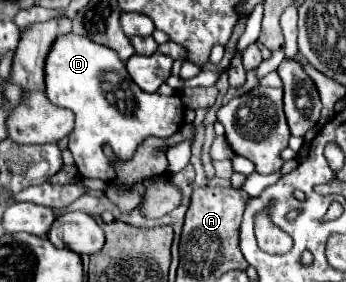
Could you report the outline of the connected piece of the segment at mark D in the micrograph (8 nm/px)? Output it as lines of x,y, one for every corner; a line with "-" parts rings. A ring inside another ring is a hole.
74,33
60,35
52,43
44,61
44,83
50,103
66,107
76,115
74,129
68,135
68,149
82,177
112,181
116,173
112,159
104,155
106,145
112,147
114,159
128,161
128,155
136,153
144,139
174,135
184,117
184,103
176,89
162,85
154,93
142,91
112,49

